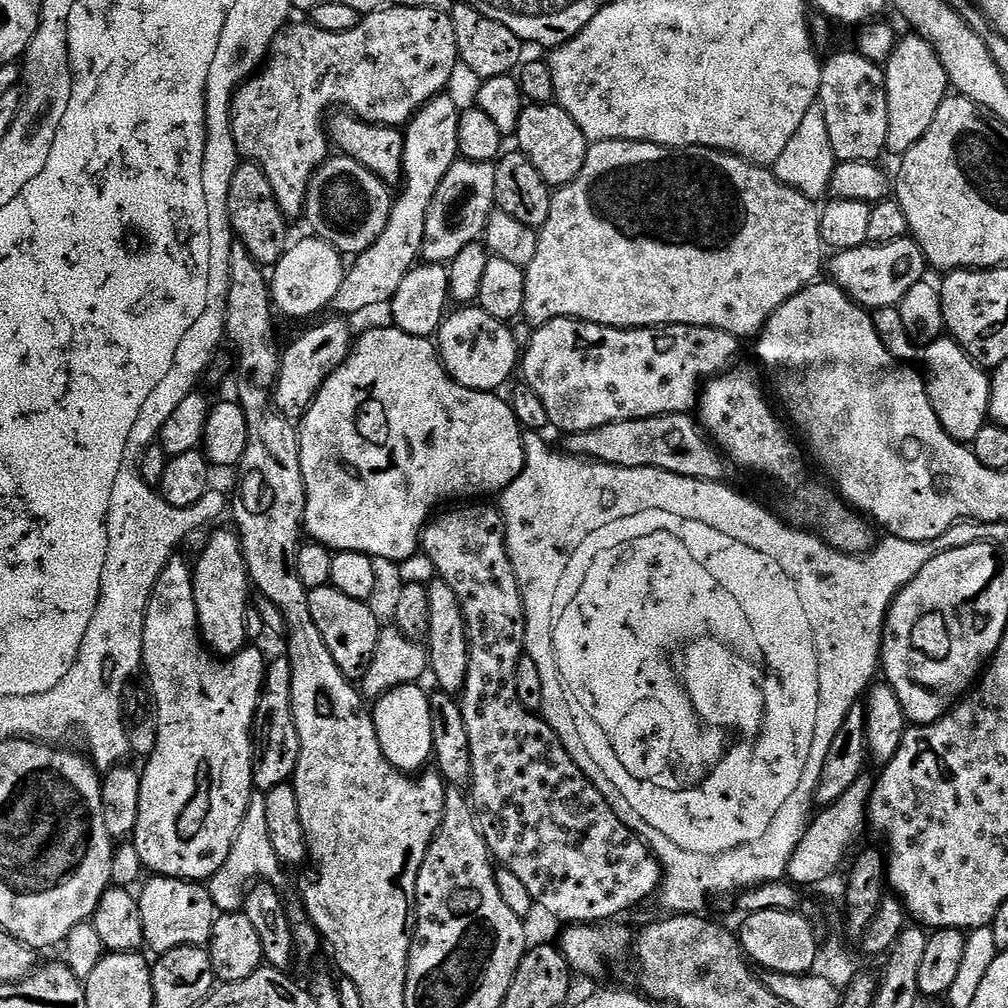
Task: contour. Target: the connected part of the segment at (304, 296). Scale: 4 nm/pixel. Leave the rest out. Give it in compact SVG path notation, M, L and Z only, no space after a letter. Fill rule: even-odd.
M319 238L300 240L293 243L282 254L282 258L271 269L270 291L275 311L284 316L304 320L335 301L342 286L346 271L346 260L336 247ZM345 263L345 264L344 264Z

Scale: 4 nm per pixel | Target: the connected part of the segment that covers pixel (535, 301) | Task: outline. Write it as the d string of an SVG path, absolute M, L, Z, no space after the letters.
M598 140L589 147L586 154L586 162L582 162L582 170L568 184L552 192L552 205L550 214L546 218L544 227L539 229L536 237L536 252L532 255L532 260L524 268L524 310L523 319L528 319L532 326L539 326L557 320L558 318L570 318L571 320L585 320L591 324L600 324L604 328L656 328L659 324L685 324L686 326L702 326L703 328L717 328L723 332L729 332L731 336L737 338L755 337L764 323L779 310L791 296L798 294L809 284L817 283L820 267L825 267L826 245L820 236L820 214L821 209L811 199L804 196L799 190L789 185L784 185L775 176L772 170L759 164L752 164L749 160L743 160L740 156L734 156L730 152L720 152L716 148L699 148L697 144L689 148L667 148L661 144L646 144L643 140Z

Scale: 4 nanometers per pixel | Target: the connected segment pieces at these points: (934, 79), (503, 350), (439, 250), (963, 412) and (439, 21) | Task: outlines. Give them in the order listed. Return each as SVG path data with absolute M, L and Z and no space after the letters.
M915 34L901 35L897 39L892 52L883 65L884 77L886 78L886 98L888 99L888 121L886 122L886 149L889 153L903 154L914 146L930 130L930 122L934 122L934 114L938 114L938 106L942 106L945 96L949 95L950 85L946 70L942 70L942 62L938 54L922 37Z
M460 306L455 309L457 312L449 311L445 315L444 321L440 323L438 331L435 333L434 340L438 345L440 361L444 363L444 368L462 386L470 390L479 392L496 392L503 389L504 385L513 379L512 371L518 368L518 344L512 337L512 332L505 321L494 318L486 314L478 306Z
M457 159L450 170L446 170L442 182L438 182L438 190L434 190L434 196L428 203L424 239L418 244L419 255L427 263L447 265L459 251L483 237L488 217L495 208L493 165Z
M941 334L936 340L927 341L925 348L928 349L925 352L923 349L922 352L922 360L924 356L922 375L924 389L928 391L930 398L930 406L934 410L934 414L938 414L938 422L942 422L942 426L946 430L946 434L950 434L950 438L954 438L960 444L971 445L972 440L978 438L978 430L982 430L982 426L989 419L988 402L992 397L992 381L989 373L976 361L971 360L966 354L966 350L962 350L960 343L947 334Z
M377 8L350 30L341 32L327 32L315 28L311 22L292 22L272 39L270 55L263 67L235 89L231 101L233 140L239 155L258 165L266 174L270 190L274 190L274 198L285 218L300 218L304 215L308 179L330 155L325 124L329 110L339 106L371 124L404 126L421 105L447 89L444 87L455 68L458 68L456 39L448 12L433 8Z

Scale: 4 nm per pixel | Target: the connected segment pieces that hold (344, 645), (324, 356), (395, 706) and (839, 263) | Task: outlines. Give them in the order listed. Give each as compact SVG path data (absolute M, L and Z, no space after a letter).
M331 586L311 589L308 601L310 618L314 618L314 626L318 626L318 634L322 634L322 642L326 642L330 658L338 662L345 674L359 673L372 658L372 651L380 637L381 621L376 621L375 614L368 609L365 601L350 598Z
M344 318L335 319L324 320L321 324L316 324L313 328L306 329L288 349L283 349L280 352L280 369L278 370L276 386L272 389L272 402L287 420L299 422L304 419L304 416L308 413L308 407L312 404L312 400L320 392L320 387L324 385L324 379L335 370L339 363L343 363L344 358L350 351L350 347L354 342L354 336L353 333L348 333L349 321Z
M419 683L398 686L379 697L375 701L376 708L371 709L372 725L382 754L398 771L409 774L419 773L427 765L424 763L433 759L429 693L420 687Z
M911 238L886 242L885 244L873 244L871 242L863 244L860 248L846 250L845 252L836 252L831 257L830 268L832 264L831 283L838 285L840 289L855 300L861 308L865 310L875 310L878 308L894 308L900 303L900 299L914 286L919 280L925 279L926 261L922 250L916 245L916 241Z

